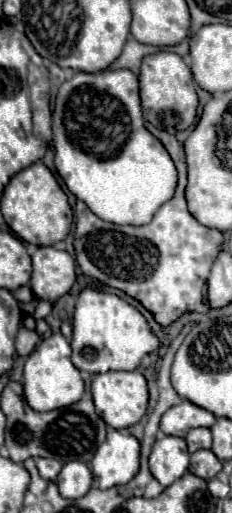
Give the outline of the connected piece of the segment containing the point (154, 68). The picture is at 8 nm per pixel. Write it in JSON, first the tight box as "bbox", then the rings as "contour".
{"bbox":[138,52,198,134],"contour":[[[174,52],[148,54],[142,60],[138,80],[140,80],[140,100],[142,100],[144,120],[148,120],[150,124],[168,134],[186,130],[196,122],[196,108],[198,108],[196,82],[192,78],[190,68],[178,54]]]}

